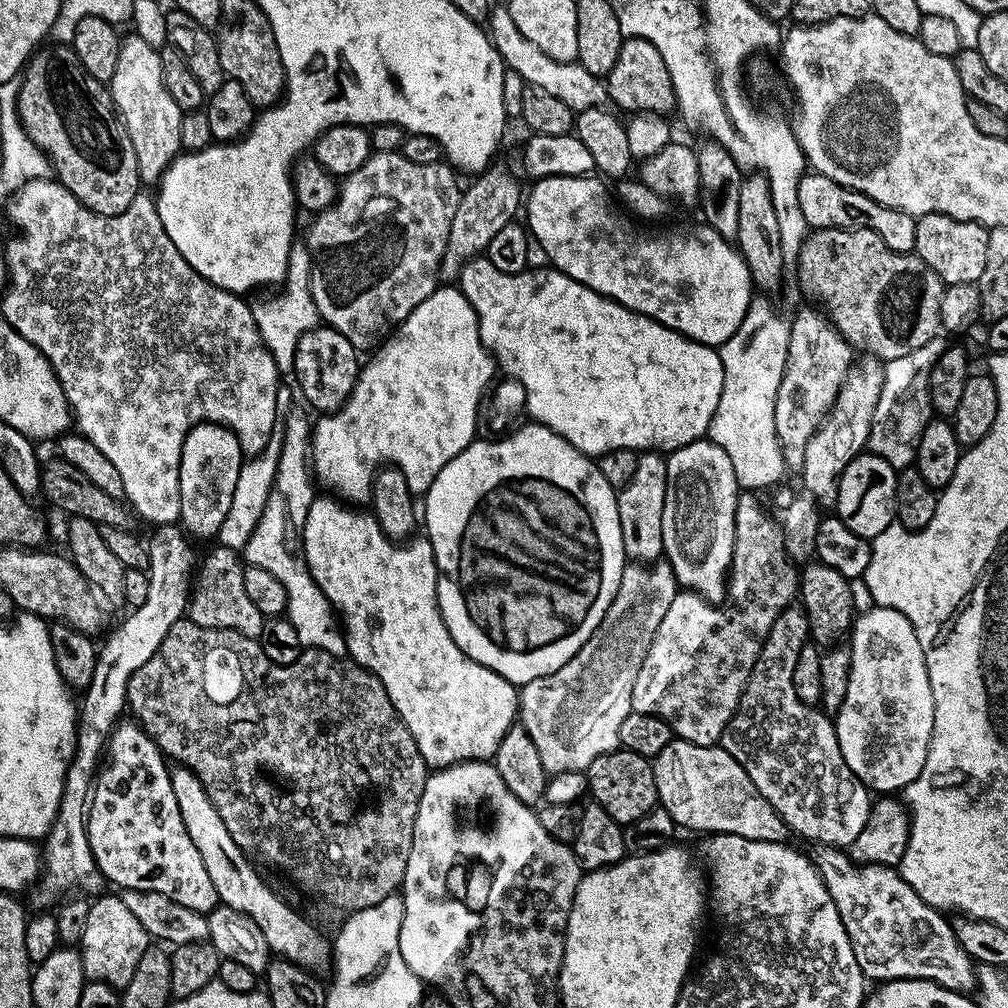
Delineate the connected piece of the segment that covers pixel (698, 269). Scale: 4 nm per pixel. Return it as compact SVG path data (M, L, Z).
M596 174L543 176L531 185L529 192L527 189L526 227L531 239L542 242L542 250L546 250L551 267L582 282L590 290L617 300L622 306L681 332L690 340L713 346L724 344L726 338L738 330L754 298L752 275L739 251L724 240L718 230L703 222L692 224L689 228L651 232L648 229L651 227L641 226L625 215L610 188L603 183L607 184Z

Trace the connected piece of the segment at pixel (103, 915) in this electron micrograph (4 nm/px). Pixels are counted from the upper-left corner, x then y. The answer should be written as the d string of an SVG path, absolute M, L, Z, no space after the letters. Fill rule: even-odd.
M119 894L104 895L97 895L90 903L90 915L86 917L86 930L82 930L78 951L82 958L85 981L106 982L122 990L130 986L130 978L134 978L134 970L142 954L146 954L150 947L150 937Z

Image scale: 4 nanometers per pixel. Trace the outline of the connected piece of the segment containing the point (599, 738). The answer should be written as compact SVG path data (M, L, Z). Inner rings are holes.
M625 567L614 602L610 602L602 622L598 622L598 630L594 630L582 650L554 674L534 678L534 682L519 689L518 724L537 747L548 774L584 772L594 758L620 748L622 721L632 713L634 678L638 678L650 642L654 642L654 634L678 591L672 571L652 571L656 570Z

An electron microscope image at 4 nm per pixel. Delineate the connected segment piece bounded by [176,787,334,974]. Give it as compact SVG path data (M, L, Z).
M197 787L195 791L184 793L180 790L176 797L182 822L186 822L186 834L190 834L190 842L194 842L194 846L198 846L198 854L202 854L206 874L210 874L210 882L214 882L220 904L238 914L246 914L246 918L250 918L258 926L258 930L262 930L269 949L277 957L294 962L313 974L324 971L327 973L334 964L334 948L329 937L327 940L306 917L299 916L252 869L253 861L237 846L234 838L230 838L230 830L226 830L226 822L222 822L218 810L214 810L206 790Z

